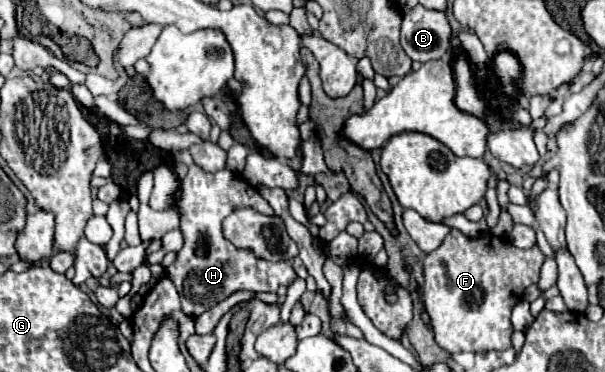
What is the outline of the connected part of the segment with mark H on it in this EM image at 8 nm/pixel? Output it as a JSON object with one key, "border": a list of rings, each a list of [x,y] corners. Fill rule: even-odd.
{"border":[[[190,165],[188,175],[180,183],[182,183],[182,191],[178,197],[178,211],[180,211],[180,231],[184,235],[184,247],[176,253],[176,261],[166,269],[166,275],[176,285],[182,301],[182,311],[186,315],[198,317],[202,315],[202,311],[208,311],[210,307],[214,307],[214,303],[220,303],[222,299],[226,299],[226,295],[240,289],[254,291],[254,293],[258,291],[276,293],[280,285],[288,287],[298,277],[290,261],[266,263],[250,255],[250,251],[238,251],[236,247],[230,247],[230,243],[226,243],[220,223],[232,209],[254,207],[256,211],[262,211],[266,215],[274,213],[272,207],[260,197],[260,193],[252,185],[248,185],[242,177],[238,179],[240,185],[236,189],[236,195],[234,191],[228,191],[232,185],[232,177],[226,177],[226,169],[208,173],[208,171],[202,171],[198,165]],[[216,185],[222,187],[220,189],[222,193],[216,191]],[[218,195],[224,195],[226,199],[216,199]]]}

